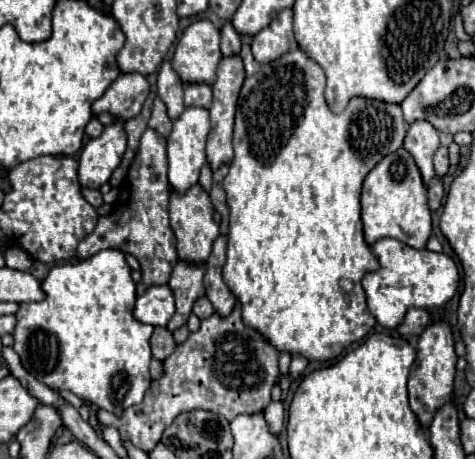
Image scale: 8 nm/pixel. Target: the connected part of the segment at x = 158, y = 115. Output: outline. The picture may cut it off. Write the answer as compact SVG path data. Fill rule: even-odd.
M155 98L155 104L153 104L153 112L151 112L151 118L149 118L149 128L157 130L161 136L167 138L167 134L171 132L171 120L167 116L167 110L165 110L165 104Z

